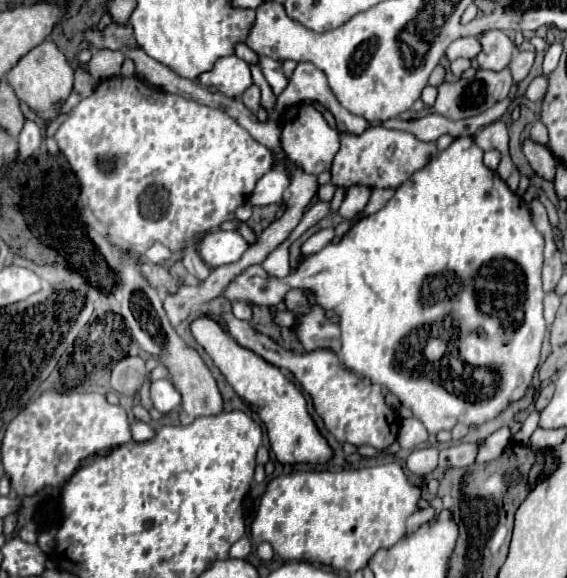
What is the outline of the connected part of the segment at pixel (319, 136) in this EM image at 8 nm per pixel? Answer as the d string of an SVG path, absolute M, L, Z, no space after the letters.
M304 104L304 106L292 106L286 110L284 116L280 116L282 122L282 148L288 154L288 164L296 164L304 168L304 172L320 174L332 166L334 154L340 148L338 132L328 126L322 112L316 106Z

